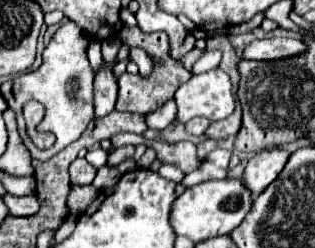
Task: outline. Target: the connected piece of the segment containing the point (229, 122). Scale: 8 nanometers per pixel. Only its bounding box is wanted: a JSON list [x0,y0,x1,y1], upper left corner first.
[206,99,242,140]

